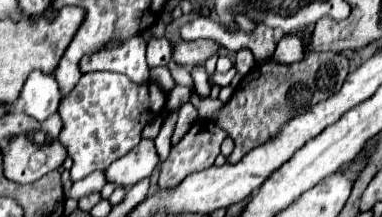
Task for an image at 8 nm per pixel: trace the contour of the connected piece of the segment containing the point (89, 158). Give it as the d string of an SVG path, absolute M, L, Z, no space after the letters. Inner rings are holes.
M108 71L86 73L74 91L60 103L64 123L60 143L66 145L68 155L74 159L70 169L72 181L84 179L96 169L106 169L112 161L136 147L140 143L142 127L162 109L164 101L164 91L154 82L134 87L126 75Z

